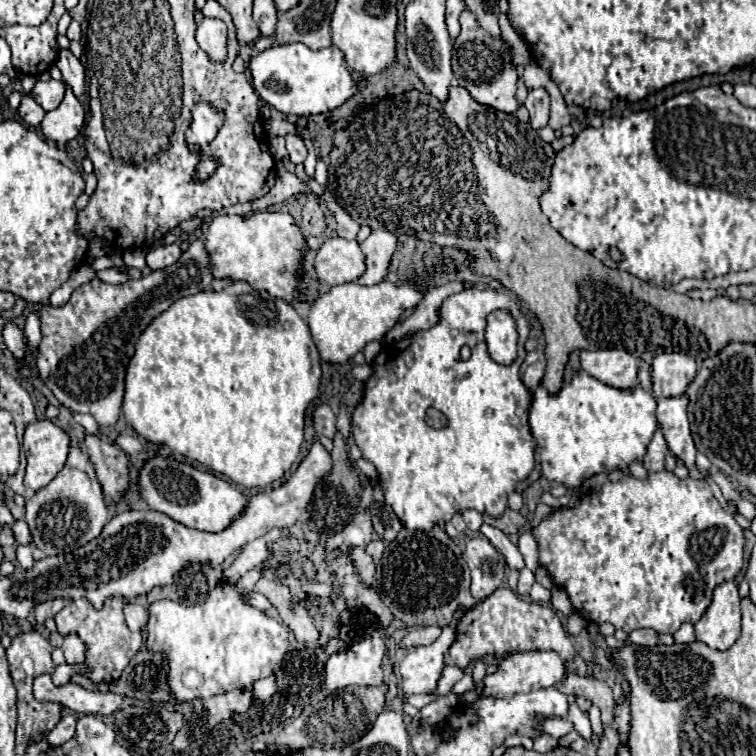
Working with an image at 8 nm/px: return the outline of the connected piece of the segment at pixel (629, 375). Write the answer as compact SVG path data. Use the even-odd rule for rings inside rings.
M596 349L580 351L582 369L588 375L608 383L612 387L634 387L638 385L638 359L624 349Z

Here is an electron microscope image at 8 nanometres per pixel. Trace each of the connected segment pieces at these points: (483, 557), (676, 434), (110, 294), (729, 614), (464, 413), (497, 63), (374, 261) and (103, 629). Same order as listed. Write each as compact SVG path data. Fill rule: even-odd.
M472 537L466 545L464 559L472 571L470 591L476 601L492 595L502 585L506 561L486 537Z
M668 397L658 401L658 423L664 431L666 443L670 451L680 457L686 467L690 469L692 479L702 479L702 473L694 467L696 447L690 435L690 423L688 423L688 397Z
M198 237L190 243L190 247L182 253L182 257L160 271L152 271L140 279L130 279L126 285L110 285L94 277L92 281L80 285L70 301L64 307L42 307L42 343L38 345L38 371L40 379L46 383L46 387L54 393L54 397L68 407L70 411L78 413L90 413L98 421L100 427L112 427L116 425L120 417L120 405L124 397L124 375L128 361L132 357L136 339L140 337L140 331L148 327L148 323L160 313L170 307L172 301L184 295L194 295L196 291L204 291L212 283L212 263L208 257L208 251L204 247L204 239Z
M724 581L712 591L712 603L694 627L698 641L720 651L740 637L740 595L736 581Z
M466 289L444 301L438 325L428 331L418 331L402 341L388 343L390 347L382 347L376 363L372 363L374 373L364 385L364 397L352 415L352 435L354 443L362 449L364 459L376 465L386 501L392 505L394 513L408 531L430 531L434 523L442 525L466 507L498 517L508 507L508 495L516 489L516 483L532 471L536 449L528 427L532 397L528 387L524 387L518 377L518 369L526 357L526 337L528 321L508 295L494 289ZM498 309L508 311L516 321L518 357L512 365L496 363L486 349L486 317ZM462 345L470 345L472 349L472 357L468 361L460 361ZM430 407L448 417L448 427L432 429L426 423L426 411Z
M468 9L460 13L460 25L462 31L454 39L454 49L452 49L454 83L466 87L478 103L494 107L504 113L514 113L520 107L520 103L514 97L518 75L516 75L516 65L512 63L510 45L506 41L492 39L492 35L484 35L484 31L480 31L476 23L476 17Z
M372 231L370 237L360 245L364 253L366 271L358 279L360 285L376 285L384 281L390 265L390 257L396 251L396 237L390 231Z
M120 597L108 599L100 611L96 611L86 599L76 599L76 601L68 603L54 617L60 635L76 633L84 641L84 645L86 645L86 665L88 665L86 675L94 683L100 683L100 681L108 681L110 683L110 681L118 679L122 669L130 663L130 659L144 645L144 635L142 633L132 633L126 627L122 607L124 607L124 599L120 599Z

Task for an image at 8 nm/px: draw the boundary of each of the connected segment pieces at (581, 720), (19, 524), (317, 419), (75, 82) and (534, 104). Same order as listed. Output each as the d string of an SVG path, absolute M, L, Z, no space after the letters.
M574 695L572 697L568 697L568 701L570 701L570 713L568 713L568 719L574 723L574 729L584 737L584 739L590 739L592 737L592 729L590 729L590 719L576 707L576 703L574 703Z
M16 519L16 521L12 523L12 533L14 533L16 543L22 543L22 545L28 545L28 543L30 543L28 525L26 525L22 519Z
M318 405L314 411L314 429L318 435L326 435L326 437L334 437L336 433L336 415L332 413L332 409L328 405Z
M60 49L56 67L62 71L64 83L68 83L72 87L74 95L80 97L84 93L84 67L82 67L80 59L74 57L70 49Z
M530 89L526 99L526 109L530 111L530 125L532 129L542 129L548 125L548 111L550 111L550 97L544 89Z

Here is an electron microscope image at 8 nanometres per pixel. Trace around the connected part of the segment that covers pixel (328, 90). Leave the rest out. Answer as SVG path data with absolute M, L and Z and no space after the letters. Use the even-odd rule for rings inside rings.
M302 43L272 45L266 51L252 55L250 75L252 87L260 99L286 115L292 113L298 117L308 117L326 113L356 93L356 85L344 63L344 55L340 55L340 49L334 45L320 51L312 51Z

